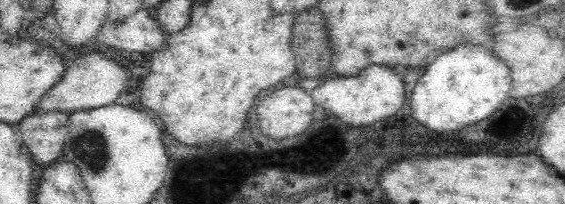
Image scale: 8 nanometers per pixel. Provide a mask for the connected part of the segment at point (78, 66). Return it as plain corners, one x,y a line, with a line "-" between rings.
86,49
76,55
76,59
69,63
65,71
65,77
50,89
44,98
41,99
35,112
62,111
73,112
78,109
90,109
110,105
120,97
120,92
130,81
130,71
120,64
120,61
112,61
103,55
99,49
92,51

